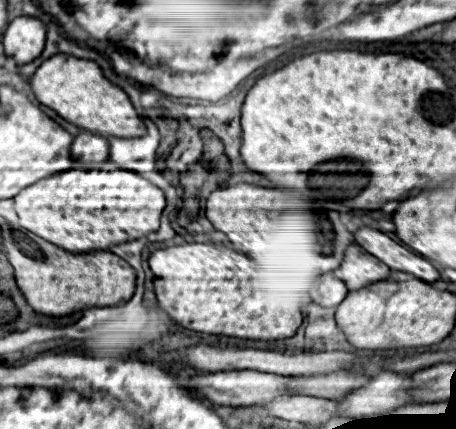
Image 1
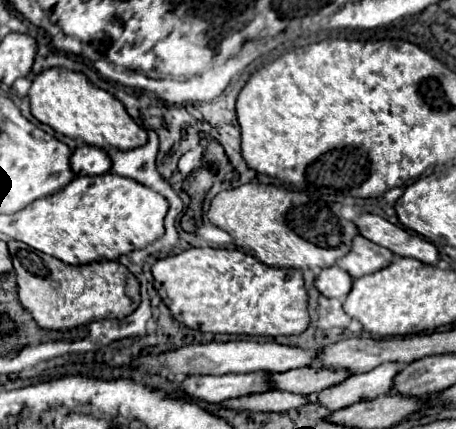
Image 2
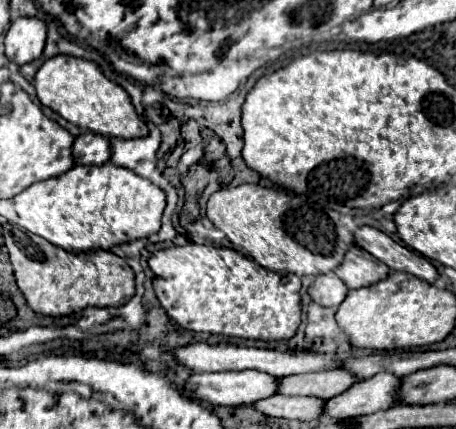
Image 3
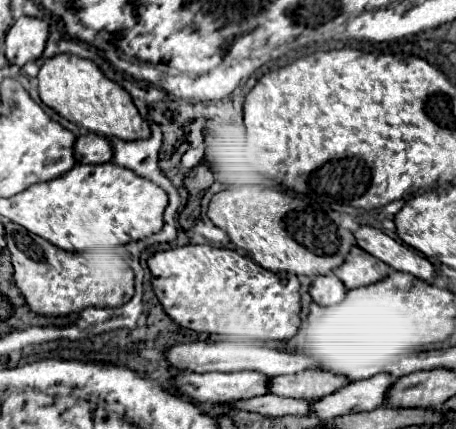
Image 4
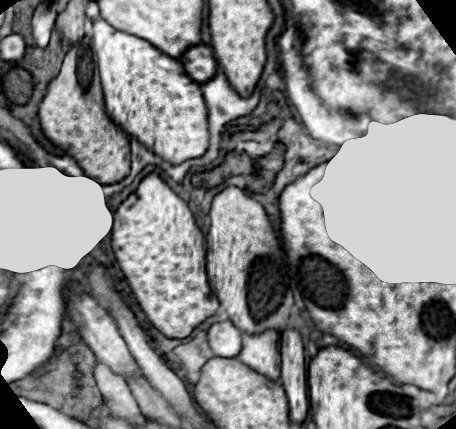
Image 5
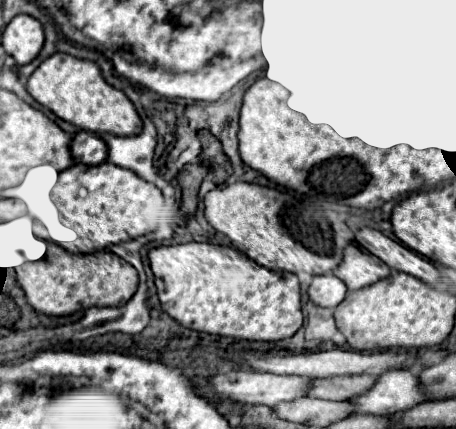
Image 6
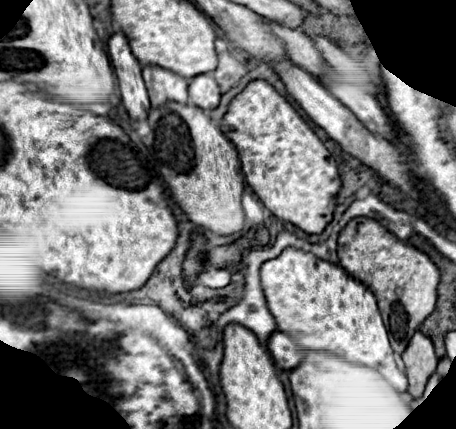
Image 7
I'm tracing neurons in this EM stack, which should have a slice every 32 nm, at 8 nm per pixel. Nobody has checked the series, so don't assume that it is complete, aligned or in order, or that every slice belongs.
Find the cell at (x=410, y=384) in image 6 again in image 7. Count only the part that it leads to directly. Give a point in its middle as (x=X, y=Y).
(x=270, y=7)

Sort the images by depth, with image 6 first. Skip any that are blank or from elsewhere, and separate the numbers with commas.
6, 5, 1, 3, 4, 2, 7

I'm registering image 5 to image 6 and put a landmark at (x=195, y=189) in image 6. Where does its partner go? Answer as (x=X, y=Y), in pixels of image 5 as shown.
(x=229, y=173)

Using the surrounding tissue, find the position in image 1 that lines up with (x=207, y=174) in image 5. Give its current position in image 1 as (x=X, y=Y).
(x=183, y=208)

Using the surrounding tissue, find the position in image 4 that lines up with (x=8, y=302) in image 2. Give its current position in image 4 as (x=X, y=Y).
(x=2, y=283)

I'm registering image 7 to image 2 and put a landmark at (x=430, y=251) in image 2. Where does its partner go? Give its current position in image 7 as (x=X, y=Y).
(x=115, y=43)

